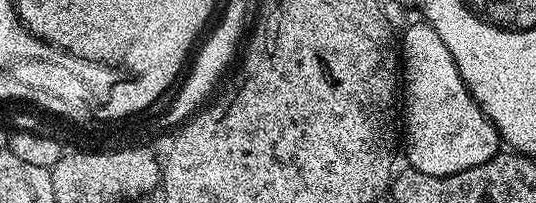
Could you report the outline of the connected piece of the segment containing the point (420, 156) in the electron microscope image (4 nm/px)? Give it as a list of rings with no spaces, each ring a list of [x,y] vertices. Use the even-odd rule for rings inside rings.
[[[417,22],[400,36],[400,76],[404,81],[404,140],[406,136],[406,156],[410,159],[409,167],[415,172],[447,176],[460,174],[472,166],[488,162],[500,150],[498,127],[482,113],[482,107],[470,95],[468,86],[440,34],[432,25]]]

